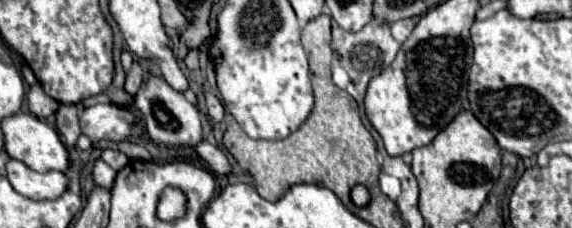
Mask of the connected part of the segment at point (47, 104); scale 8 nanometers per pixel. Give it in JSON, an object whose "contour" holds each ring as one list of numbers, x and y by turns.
{"contour":[[40,83,34,85,34,87,30,87,30,91,28,91,28,107,30,107,30,111,32,111,36,117,46,119,48,115,52,115,52,113,58,109,58,105,60,105,58,101,54,101,52,97,48,97,48,95,42,91]]}

